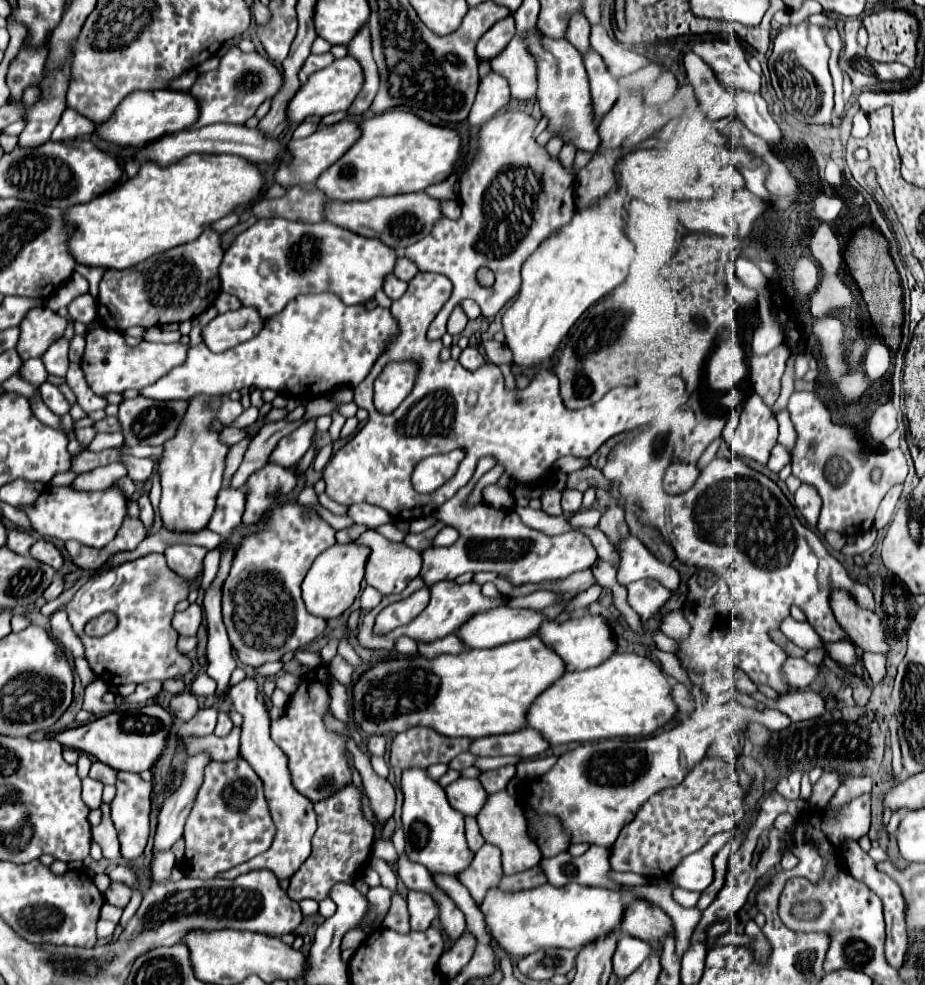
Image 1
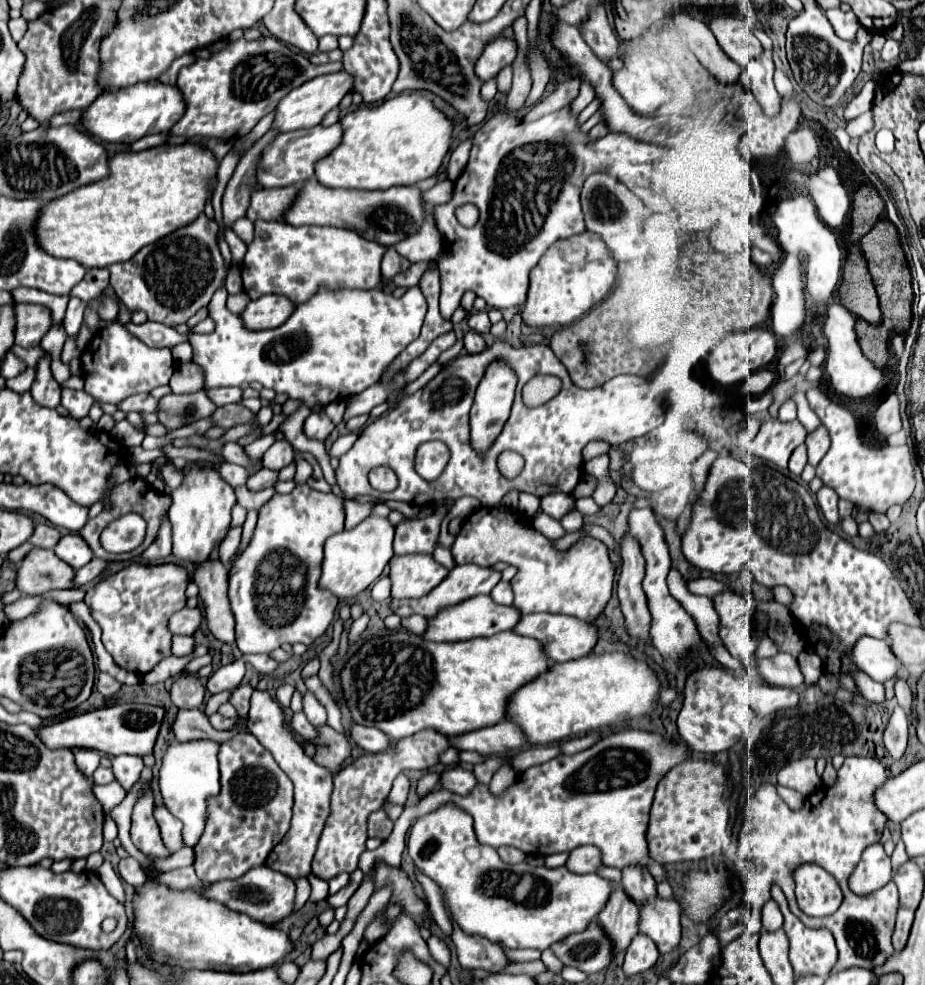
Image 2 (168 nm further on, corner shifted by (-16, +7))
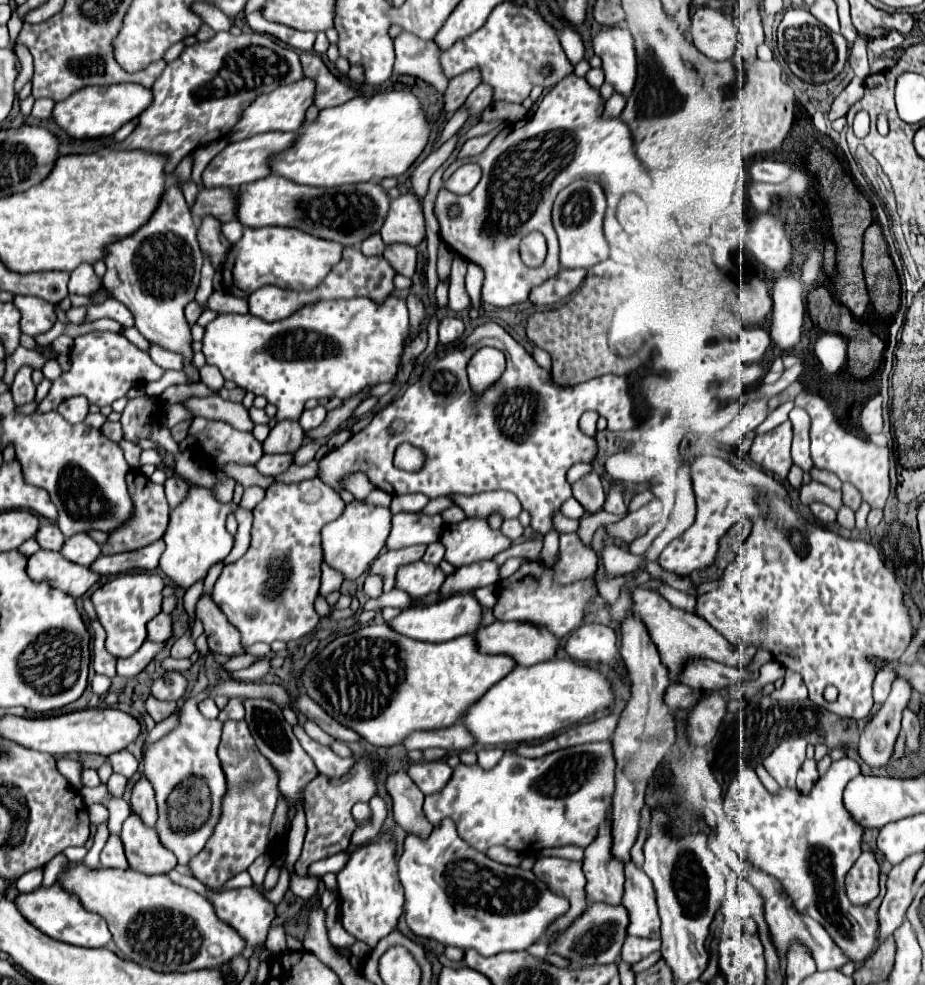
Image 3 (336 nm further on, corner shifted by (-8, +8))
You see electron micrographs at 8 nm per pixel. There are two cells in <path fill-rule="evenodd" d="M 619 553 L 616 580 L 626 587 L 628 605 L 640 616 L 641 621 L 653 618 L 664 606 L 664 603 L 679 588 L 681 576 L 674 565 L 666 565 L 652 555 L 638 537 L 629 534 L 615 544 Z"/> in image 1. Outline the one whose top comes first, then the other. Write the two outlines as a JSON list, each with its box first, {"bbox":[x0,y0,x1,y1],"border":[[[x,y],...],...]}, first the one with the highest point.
[{"bbox":[615,534,681,593],"border":[[[629,534],[615,547],[619,553],[616,580],[621,586],[628,586],[635,580],[653,579],[672,593],[679,588],[681,576],[674,565],[660,562],[638,537]]]},{"bbox":[625,579,673,622],"border":[[[653,579],[635,580],[625,587],[628,605],[643,622],[653,618],[673,594],[661,582]]]}]

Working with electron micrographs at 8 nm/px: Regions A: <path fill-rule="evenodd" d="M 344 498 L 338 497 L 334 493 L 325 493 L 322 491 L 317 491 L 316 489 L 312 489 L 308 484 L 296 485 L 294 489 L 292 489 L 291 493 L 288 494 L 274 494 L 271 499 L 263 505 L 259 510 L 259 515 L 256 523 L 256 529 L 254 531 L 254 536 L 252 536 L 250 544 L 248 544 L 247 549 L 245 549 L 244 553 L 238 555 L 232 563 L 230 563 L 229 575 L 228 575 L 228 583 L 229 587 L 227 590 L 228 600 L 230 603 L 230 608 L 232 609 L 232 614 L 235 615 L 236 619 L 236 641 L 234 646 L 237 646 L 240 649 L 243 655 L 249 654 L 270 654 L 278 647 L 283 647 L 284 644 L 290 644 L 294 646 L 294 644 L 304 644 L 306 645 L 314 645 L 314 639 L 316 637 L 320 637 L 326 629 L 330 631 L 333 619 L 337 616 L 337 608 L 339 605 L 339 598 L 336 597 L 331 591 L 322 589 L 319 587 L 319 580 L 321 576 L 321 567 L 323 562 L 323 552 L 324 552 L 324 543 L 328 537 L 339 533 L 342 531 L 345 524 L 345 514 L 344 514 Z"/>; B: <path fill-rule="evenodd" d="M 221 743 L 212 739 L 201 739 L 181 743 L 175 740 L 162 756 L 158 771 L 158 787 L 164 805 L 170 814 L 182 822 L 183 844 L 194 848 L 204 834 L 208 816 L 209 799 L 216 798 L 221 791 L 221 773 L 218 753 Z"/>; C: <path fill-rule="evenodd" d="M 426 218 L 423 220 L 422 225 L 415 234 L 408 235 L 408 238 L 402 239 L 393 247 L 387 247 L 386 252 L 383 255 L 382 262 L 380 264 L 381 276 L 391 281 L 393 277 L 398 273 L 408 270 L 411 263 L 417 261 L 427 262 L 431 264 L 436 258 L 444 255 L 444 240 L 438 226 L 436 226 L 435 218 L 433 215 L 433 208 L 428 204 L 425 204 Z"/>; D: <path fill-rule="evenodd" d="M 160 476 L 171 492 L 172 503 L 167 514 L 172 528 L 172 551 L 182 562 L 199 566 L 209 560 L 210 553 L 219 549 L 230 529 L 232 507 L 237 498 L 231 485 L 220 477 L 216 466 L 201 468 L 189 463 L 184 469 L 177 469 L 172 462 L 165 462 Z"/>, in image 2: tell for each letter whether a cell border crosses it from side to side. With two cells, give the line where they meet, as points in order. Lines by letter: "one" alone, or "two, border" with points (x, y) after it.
A: one
B: one
C: two, border (393, 245), (402, 255), (411, 262)
D: two, border (183, 470), (182, 481), (170, 491)

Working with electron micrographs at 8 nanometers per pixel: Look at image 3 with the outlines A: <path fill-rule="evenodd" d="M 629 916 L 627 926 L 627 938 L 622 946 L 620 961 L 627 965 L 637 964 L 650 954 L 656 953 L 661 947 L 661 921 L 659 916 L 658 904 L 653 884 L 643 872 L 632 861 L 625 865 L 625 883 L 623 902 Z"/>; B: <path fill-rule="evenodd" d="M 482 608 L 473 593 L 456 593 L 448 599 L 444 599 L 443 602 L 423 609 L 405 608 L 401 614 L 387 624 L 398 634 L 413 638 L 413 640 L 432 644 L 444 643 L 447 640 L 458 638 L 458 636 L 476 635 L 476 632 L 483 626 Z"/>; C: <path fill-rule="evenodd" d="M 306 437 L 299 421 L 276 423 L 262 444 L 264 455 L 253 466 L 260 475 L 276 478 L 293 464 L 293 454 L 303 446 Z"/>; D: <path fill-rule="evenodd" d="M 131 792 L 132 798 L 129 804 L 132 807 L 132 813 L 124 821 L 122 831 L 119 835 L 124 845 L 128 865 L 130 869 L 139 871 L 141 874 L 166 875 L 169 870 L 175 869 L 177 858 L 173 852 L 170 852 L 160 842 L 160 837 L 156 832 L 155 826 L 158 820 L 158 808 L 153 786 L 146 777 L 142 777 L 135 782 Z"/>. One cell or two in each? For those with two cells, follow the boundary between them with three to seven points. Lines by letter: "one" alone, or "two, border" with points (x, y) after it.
A: two, border (627, 936), (633, 935), (636, 937), (660, 939)
B: one
C: two, border (264, 454), (289, 453), (292, 455)
D: two, border (132, 811), (145, 825), (154, 828)

